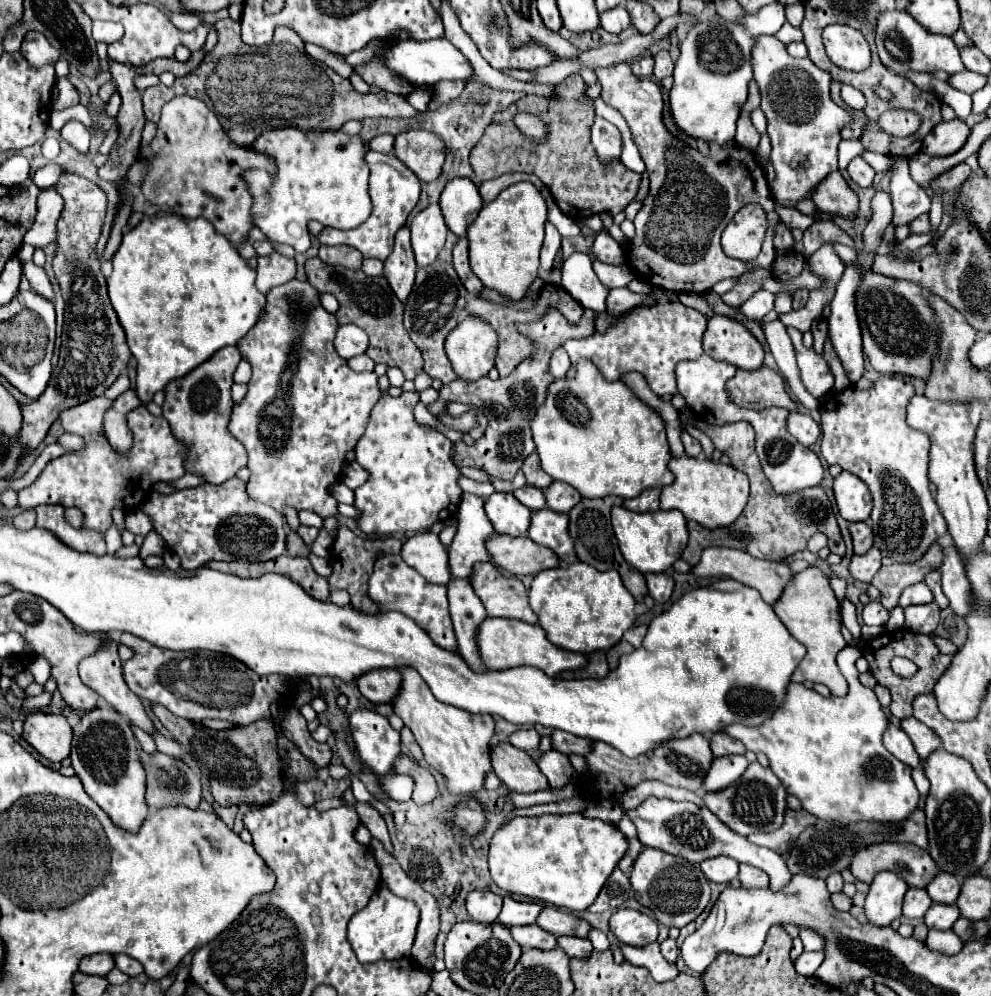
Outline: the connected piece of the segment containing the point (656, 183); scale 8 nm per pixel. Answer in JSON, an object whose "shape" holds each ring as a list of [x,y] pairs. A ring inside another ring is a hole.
{"shape":[[[626,63],[596,69],[596,75],[602,85],[604,103],[620,111],[626,119],[632,141],[646,163],[646,171],[650,171],[650,191],[634,219],[636,237],[630,243],[634,257],[642,257],[648,267],[662,277],[656,281],[664,281],[662,287],[676,293],[706,293],[726,277],[740,277],[750,269],[770,267],[774,261],[772,239],[780,215],[774,209],[770,185],[756,155],[736,141],[724,145],[708,143],[710,155],[702,155],[698,149],[674,137],[664,125],[664,99],[660,87],[650,79],[636,77]],[[748,203],[762,205],[768,218],[762,251],[752,265],[726,257],[720,247],[724,227],[734,213]]]}

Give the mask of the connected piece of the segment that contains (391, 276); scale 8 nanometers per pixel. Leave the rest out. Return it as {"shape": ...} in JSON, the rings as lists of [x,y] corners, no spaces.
{"shape":[[[406,225],[396,233],[394,251],[384,261],[384,277],[390,283],[396,297],[400,301],[406,301],[416,277],[416,261],[410,247],[410,229]]]}

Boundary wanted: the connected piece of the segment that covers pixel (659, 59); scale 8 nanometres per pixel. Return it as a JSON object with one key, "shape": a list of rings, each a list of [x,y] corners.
{"shape":[[[660,51],[658,55],[654,55],[656,59],[656,67],[654,67],[654,75],[658,81],[662,81],[664,77],[670,77],[672,75],[672,69],[674,69],[674,61],[670,57],[668,51]]]}

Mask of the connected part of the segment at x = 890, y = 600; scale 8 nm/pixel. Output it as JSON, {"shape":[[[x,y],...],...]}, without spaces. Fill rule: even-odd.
{"shape":[[[934,543],[928,553],[912,563],[912,565],[904,565],[904,563],[894,563],[888,567],[882,567],[878,571],[878,575],[872,579],[872,585],[882,593],[880,595],[880,603],[892,611],[898,605],[898,599],[902,595],[902,591],[912,585],[912,583],[920,583],[924,581],[924,575],[928,575],[930,571],[940,569],[942,563],[942,547],[938,543]]]}

